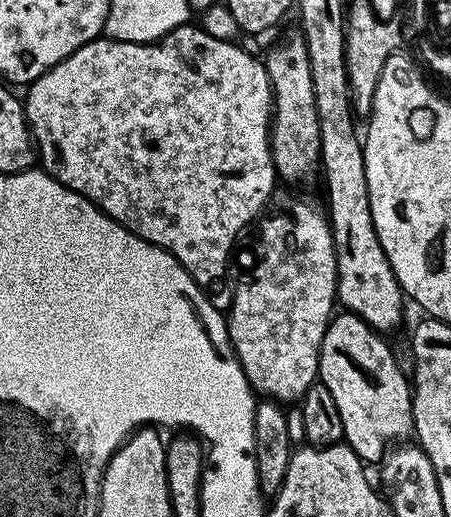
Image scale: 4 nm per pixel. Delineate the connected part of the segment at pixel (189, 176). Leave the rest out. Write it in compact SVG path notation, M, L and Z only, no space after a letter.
M193 23L180 25L161 40L148 43L98 39L88 41L67 59L63 59L58 65L30 81L23 93L23 104L29 132L33 134L35 149L39 154L40 168L71 191L83 195L91 204L103 210L107 216L114 217L119 224L130 229L135 235L147 239L160 249L166 249L191 274L195 283L204 287L211 307L228 311L233 302L234 286L213 284L228 271L229 256L233 253L233 244L236 243L237 236L253 220L254 224L270 204L269 196L273 193L273 181L278 180L277 171L273 167L273 153L269 149L273 88L265 70L264 60L257 58L256 61L247 50L240 49L221 37L212 37L207 30L196 29Z

